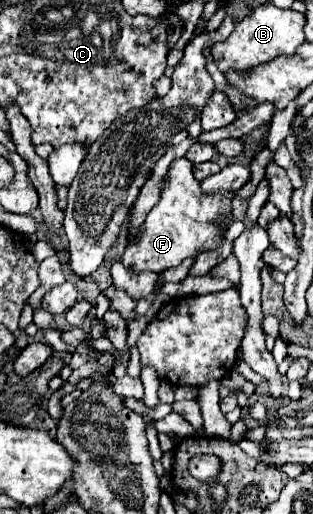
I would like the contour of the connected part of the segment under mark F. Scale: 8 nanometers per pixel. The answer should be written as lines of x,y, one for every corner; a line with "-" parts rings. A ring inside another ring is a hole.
186,158
174,160
160,188
158,204
148,212
140,232
128,240
122,264
126,268
132,268
134,272
150,270
158,274
162,270
178,266
188,256
196,256
202,250
218,248
220,238
226,230
220,230
214,222
220,216
232,214
230,200
230,192
218,192
214,196
198,194
198,180
194,180
192,176
192,164

